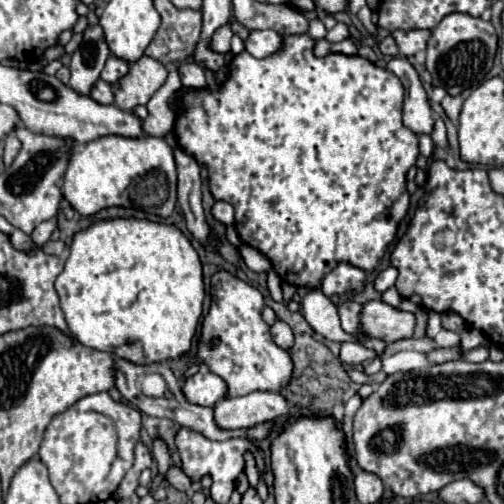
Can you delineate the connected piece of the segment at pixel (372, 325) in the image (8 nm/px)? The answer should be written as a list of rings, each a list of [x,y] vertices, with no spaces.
[[[372,300],[362,310],[364,332],[384,342],[412,338],[414,326],[416,326],[416,316],[412,312],[392,308],[382,300]]]

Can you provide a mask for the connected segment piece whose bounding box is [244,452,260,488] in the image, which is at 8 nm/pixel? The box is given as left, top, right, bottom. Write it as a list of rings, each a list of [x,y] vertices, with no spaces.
[[[250,452],[246,454],[246,478],[248,478],[248,484],[252,486],[252,488],[256,488],[258,486],[258,480],[260,480],[260,474],[258,474],[258,470],[256,470],[256,464],[254,464],[254,456],[250,456]]]

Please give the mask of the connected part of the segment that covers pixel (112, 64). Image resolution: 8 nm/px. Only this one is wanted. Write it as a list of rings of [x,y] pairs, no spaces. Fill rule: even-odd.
[[[110,56],[110,58],[106,60],[106,66],[104,66],[100,78],[106,80],[106,82],[110,82],[110,84],[114,84],[114,82],[118,82],[126,72],[128,72],[128,62],[122,60],[122,58]]]

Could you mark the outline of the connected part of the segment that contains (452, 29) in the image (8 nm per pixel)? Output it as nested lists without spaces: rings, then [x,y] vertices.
[[[452,12],[432,30],[426,50],[426,70],[432,76],[434,86],[442,86],[448,94],[460,94],[466,88],[476,88],[486,80],[492,68],[492,60],[498,48],[498,36],[490,22],[474,18],[470,14]]]

